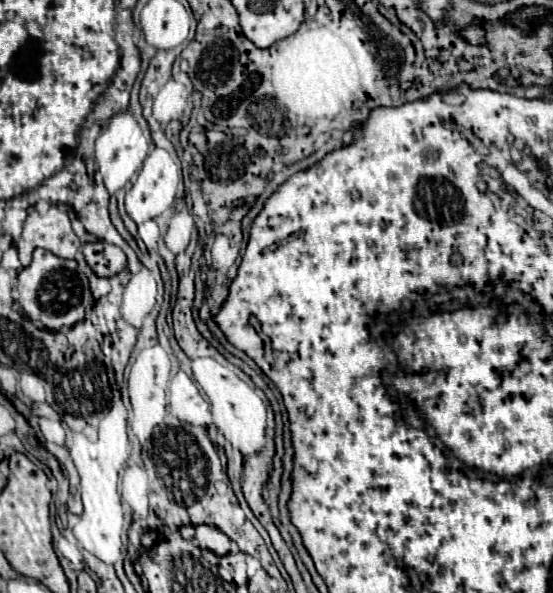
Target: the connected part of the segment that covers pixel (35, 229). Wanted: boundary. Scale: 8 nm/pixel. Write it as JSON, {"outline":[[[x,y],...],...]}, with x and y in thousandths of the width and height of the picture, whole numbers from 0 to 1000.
{"outline":[[[63,354],[52,358],[42,381],[38,408],[31,415],[34,438],[42,449],[52,449],[63,418],[81,418],[107,435],[132,435],[136,425],[143,422],[146,408],[128,384],[121,358],[110,354],[103,358],[107,364],[89,364],[89,358],[74,364]]]}

